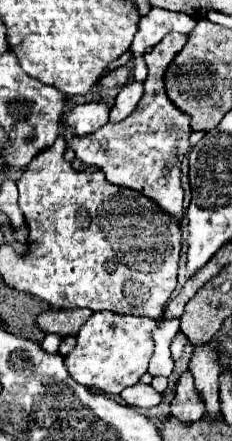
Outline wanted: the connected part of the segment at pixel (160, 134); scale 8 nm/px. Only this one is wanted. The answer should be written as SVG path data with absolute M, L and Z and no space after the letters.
M168 33L158 45L152 47L152 51L148 51L144 55L146 59L146 65L148 65L148 77L144 81L144 95L140 99L140 103L136 105L136 109L132 111L132 115L128 115L124 121L120 123L106 123L104 127L100 127L98 131L94 131L92 135L76 135L72 129L72 125L64 125L64 139L66 139L66 145L70 149L76 151L76 157L86 163L86 165L96 165L98 169L104 171L106 179L114 185L120 185L120 187L128 187L128 189L134 189L142 195L146 195L148 199L152 199L164 213L168 213L172 219L176 219L178 223L182 223L182 199L184 199L184 191L182 191L182 185L180 185L180 163L182 163L182 155L190 151L190 143L188 143L188 137L192 133L190 129L190 119L188 115L184 115L180 109L176 109L170 99L166 97L166 91L164 91L164 83L162 83L162 77L164 77L164 71L168 67L168 63L174 59L174 55L186 45L188 41L188 35L182 35L182 33Z

